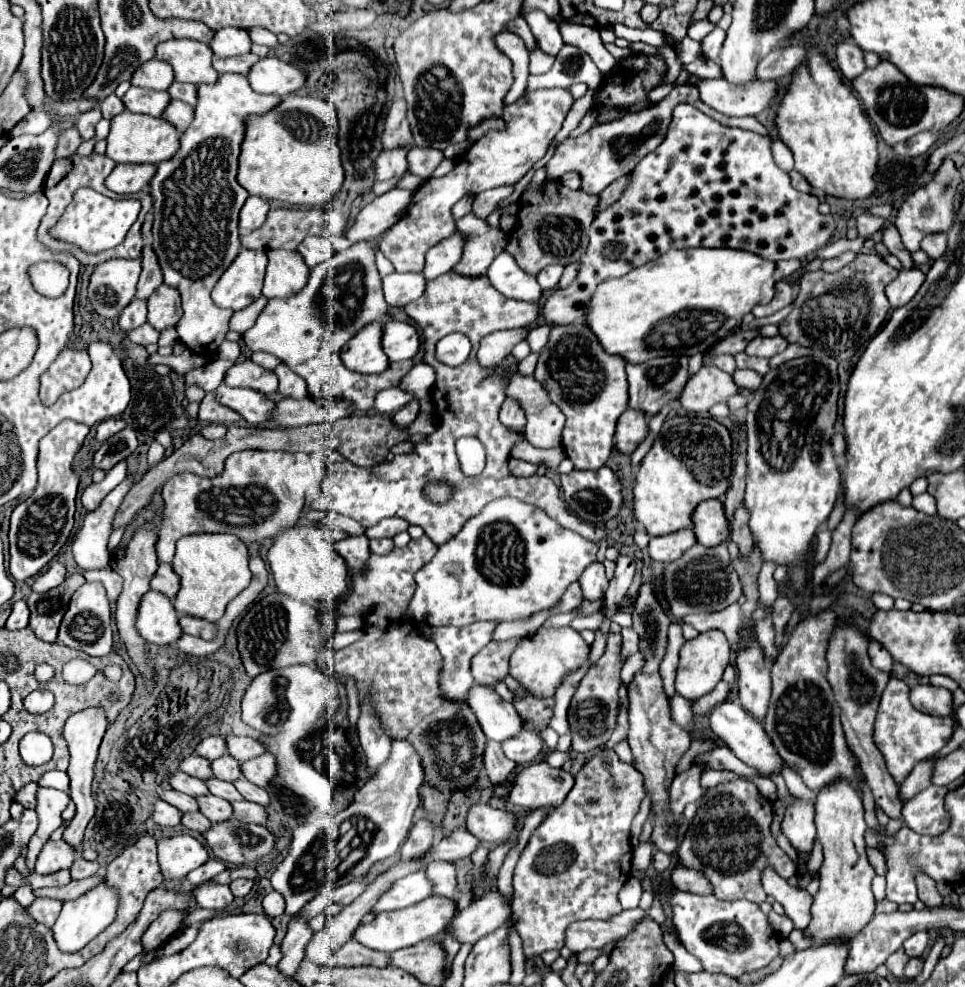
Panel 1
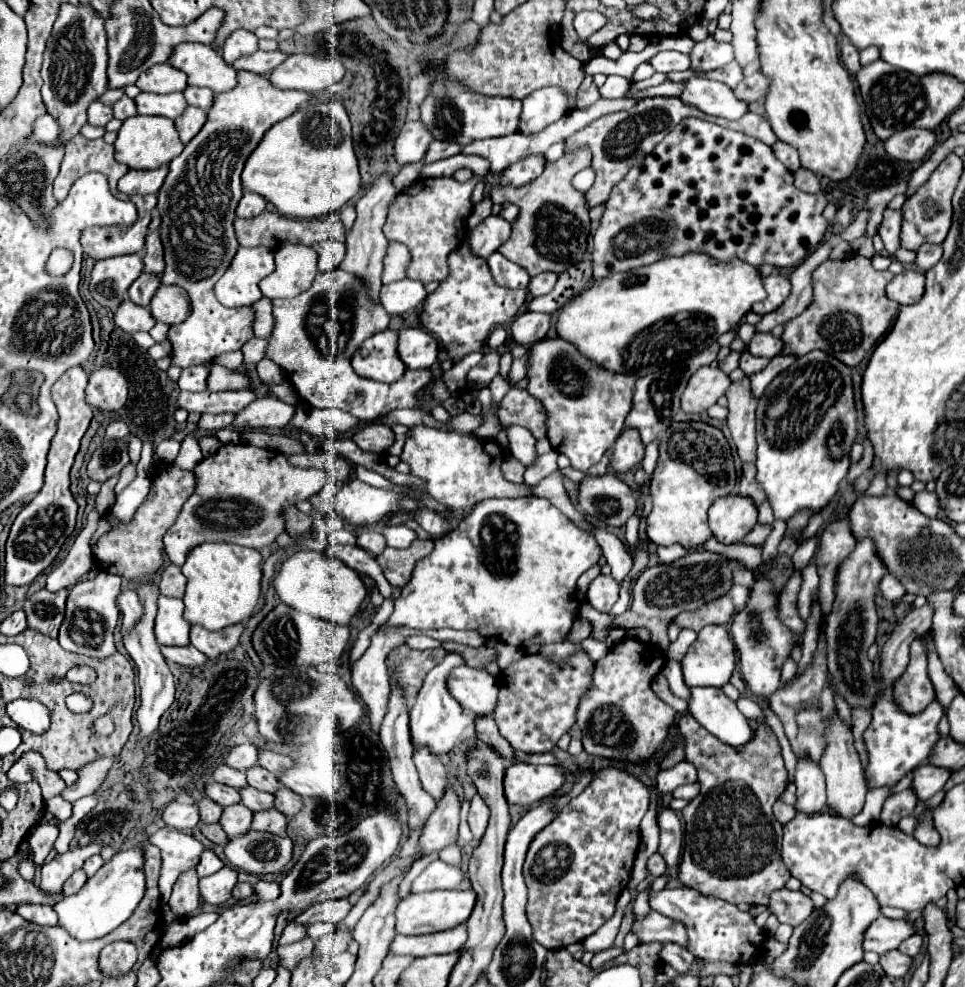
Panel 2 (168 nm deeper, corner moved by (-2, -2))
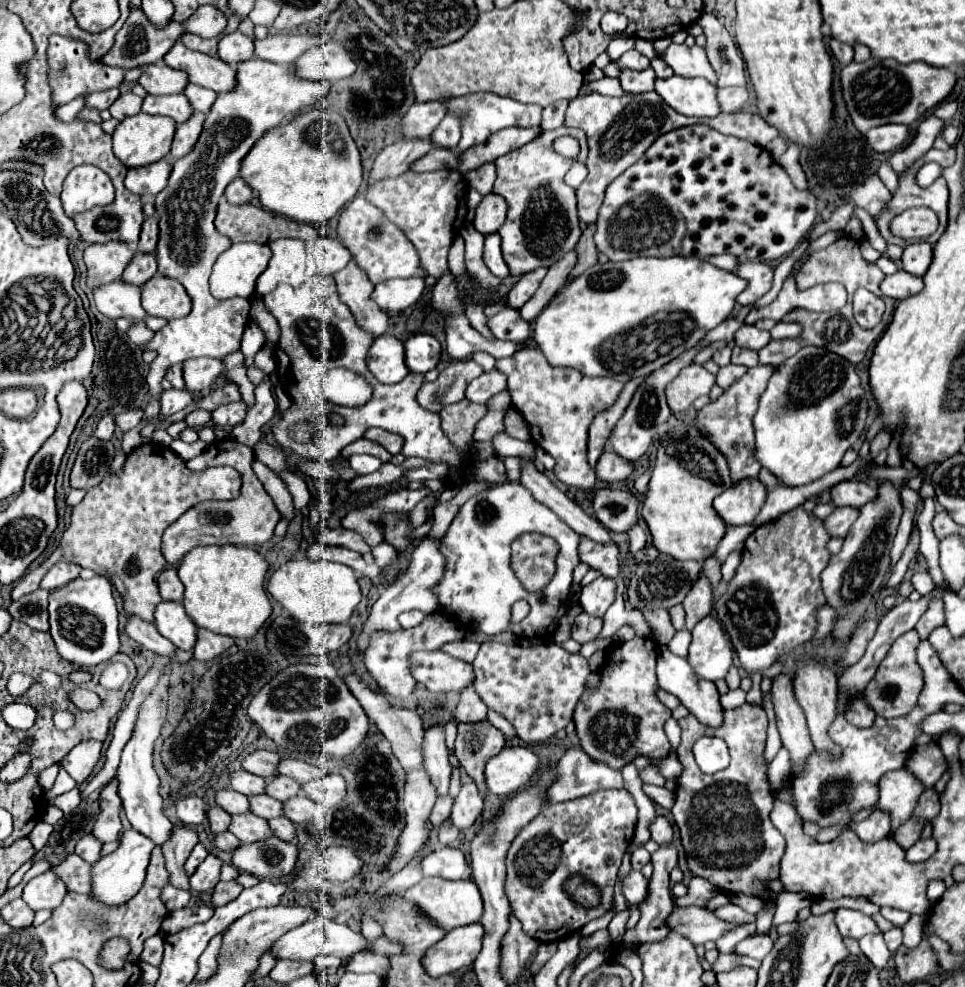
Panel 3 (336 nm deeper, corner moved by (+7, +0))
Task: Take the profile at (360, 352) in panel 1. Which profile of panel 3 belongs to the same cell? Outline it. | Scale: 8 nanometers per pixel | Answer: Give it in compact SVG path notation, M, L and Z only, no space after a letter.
M390 334L374 338L368 350L366 364L368 370L378 378L378 382L384 384L394 384L408 374L408 368L404 364L404 346Z

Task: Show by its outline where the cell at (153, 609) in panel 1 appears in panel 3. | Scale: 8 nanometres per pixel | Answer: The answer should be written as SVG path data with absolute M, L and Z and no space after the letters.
M160 602L154 612L154 626L158 632L174 642L180 650L192 650L196 638L196 626L186 616L182 602Z

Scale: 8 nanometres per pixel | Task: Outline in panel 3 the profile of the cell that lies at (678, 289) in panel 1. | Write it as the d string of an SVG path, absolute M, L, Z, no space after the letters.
M632 258L626 262L604 262L588 268L568 282L534 320L534 340L552 366L572 366L586 376L612 376L628 382L660 356L674 358L692 348L708 330L732 316L736 296L748 282L734 272L722 270L700 258Z

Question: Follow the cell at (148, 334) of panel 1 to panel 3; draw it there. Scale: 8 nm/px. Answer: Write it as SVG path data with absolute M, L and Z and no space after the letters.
M112 282L110 286L102 286L94 290L96 308L116 320L116 318L130 318L130 320L144 320L146 312L140 306L140 288L126 286L126 282Z

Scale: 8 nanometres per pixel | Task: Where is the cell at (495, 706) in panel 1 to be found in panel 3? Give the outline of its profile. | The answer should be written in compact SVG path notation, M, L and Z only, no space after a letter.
M440 650L412 654L410 670L416 682L424 684L430 692L436 694L462 692L464 688L474 684L472 664L452 658Z

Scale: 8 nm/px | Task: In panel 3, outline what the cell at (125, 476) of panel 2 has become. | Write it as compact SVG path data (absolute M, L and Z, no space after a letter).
M56 562L48 574L42 578L40 582L40 588L46 588L46 590L56 590L56 588L62 588L66 586L70 580L78 578L80 574L80 566L78 564L70 564L70 562Z

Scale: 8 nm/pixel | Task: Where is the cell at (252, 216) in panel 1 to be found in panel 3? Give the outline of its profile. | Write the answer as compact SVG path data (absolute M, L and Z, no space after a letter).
M236 178L234 182L230 182L230 186L226 188L226 198L230 204L234 206L242 206L248 204L252 200L252 190L244 184L242 178Z

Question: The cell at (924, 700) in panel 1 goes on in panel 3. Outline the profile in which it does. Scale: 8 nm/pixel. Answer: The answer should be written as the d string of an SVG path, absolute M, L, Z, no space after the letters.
M914 630L902 634L886 654L886 658L880 662L876 676L868 682L864 694L866 700L872 704L876 714L882 714L884 718L900 718L906 716L918 702L918 696L924 688L924 674L922 668L916 662L916 648L920 640Z

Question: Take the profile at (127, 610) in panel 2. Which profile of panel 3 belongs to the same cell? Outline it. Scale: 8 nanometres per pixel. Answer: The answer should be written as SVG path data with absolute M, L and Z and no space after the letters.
M126 616L126 626L124 626L124 632L128 634L128 638L132 638L134 642L138 642L140 646L152 650L152 652L158 652L158 654L166 654L166 656L172 656L176 646L172 642L168 642L166 638L162 638L158 634L158 630L150 624L150 622L144 622L142 618L138 616Z

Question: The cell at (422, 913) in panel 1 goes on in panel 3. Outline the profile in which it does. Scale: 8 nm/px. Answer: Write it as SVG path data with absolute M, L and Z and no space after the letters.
M422 878L416 886L408 888L404 898L414 904L414 908L428 918L432 924L436 924L442 930L452 930L458 926L466 926L472 922L478 922L482 916L482 898L478 886L474 886L472 880L458 880L458 882L446 882L442 878Z

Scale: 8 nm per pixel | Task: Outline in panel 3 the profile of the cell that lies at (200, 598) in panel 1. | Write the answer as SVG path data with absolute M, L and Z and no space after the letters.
M196 546L180 566L178 578L184 584L184 608L198 628L232 638L250 638L268 620L272 606L264 590L268 562L246 546Z

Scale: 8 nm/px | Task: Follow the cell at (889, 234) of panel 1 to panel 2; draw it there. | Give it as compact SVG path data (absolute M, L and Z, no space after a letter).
M885 208L883 222L879 226L879 236L885 242L885 250L889 254L895 254L899 248L899 232L901 232L901 212Z

